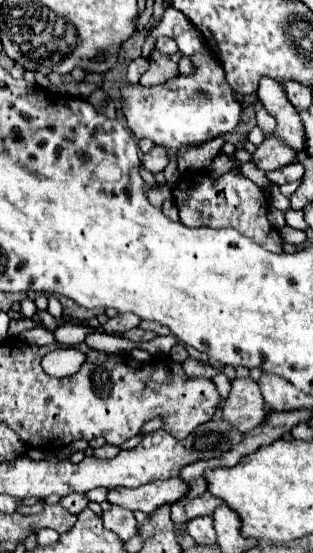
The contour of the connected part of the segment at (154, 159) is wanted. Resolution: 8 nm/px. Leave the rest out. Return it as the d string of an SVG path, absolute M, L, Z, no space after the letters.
M154 146L148 154L144 154L144 158L142 158L142 166L146 168L146 170L150 170L152 174L158 174L158 172L162 172L164 168L166 168L166 164L168 164L168 156L166 156L166 150L162 148L162 146Z

